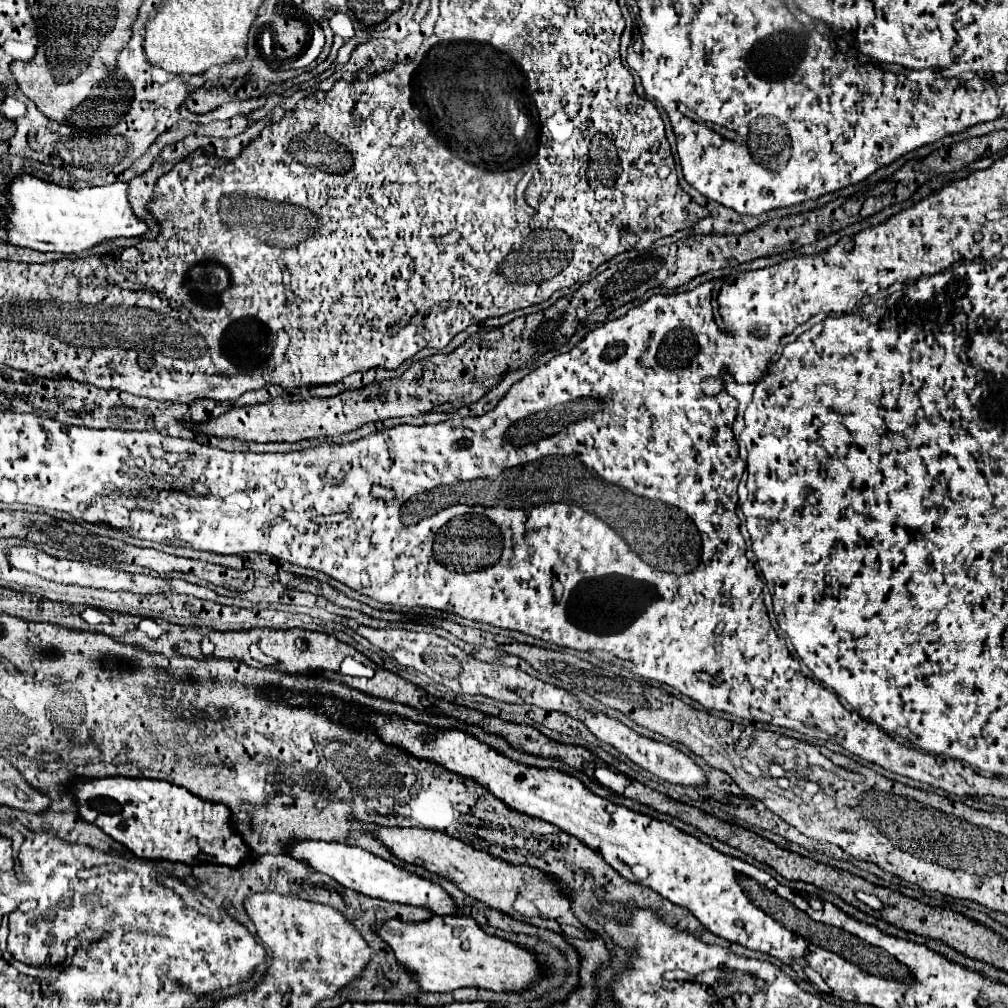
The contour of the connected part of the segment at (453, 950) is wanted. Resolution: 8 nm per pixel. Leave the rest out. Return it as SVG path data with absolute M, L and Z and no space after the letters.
M432 915L432 919L420 923L388 919L386 923L380 923L376 931L386 935L384 939L394 951L396 963L404 967L426 993L448 993L460 987L524 991L532 981L540 979L540 965L530 951L486 935L472 917Z

